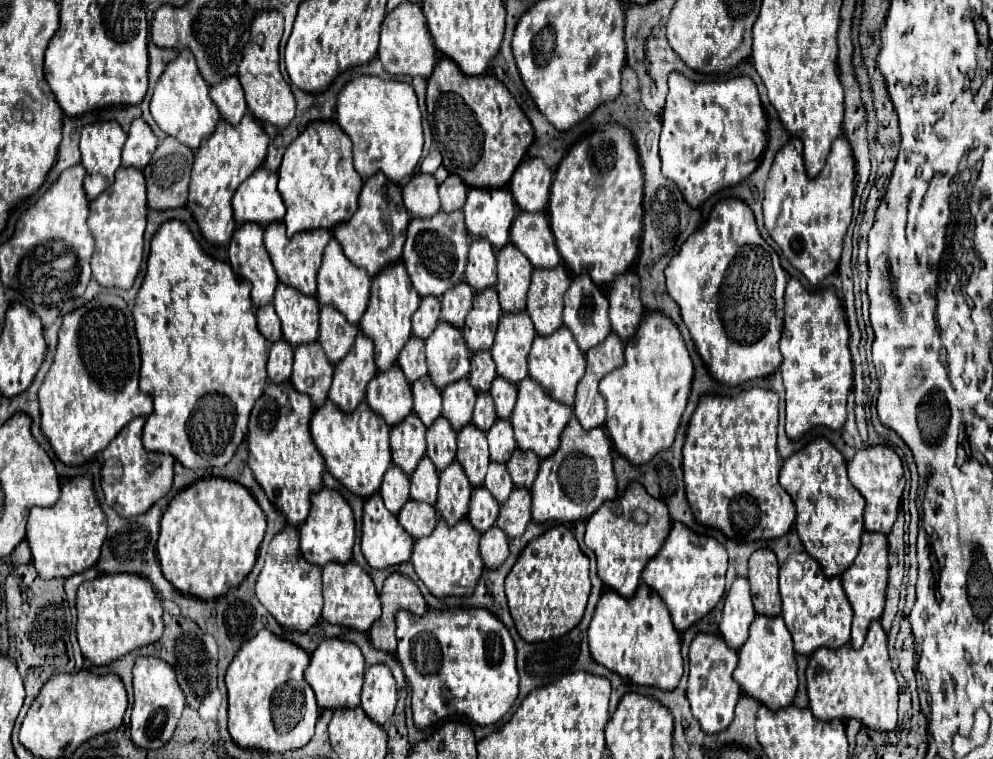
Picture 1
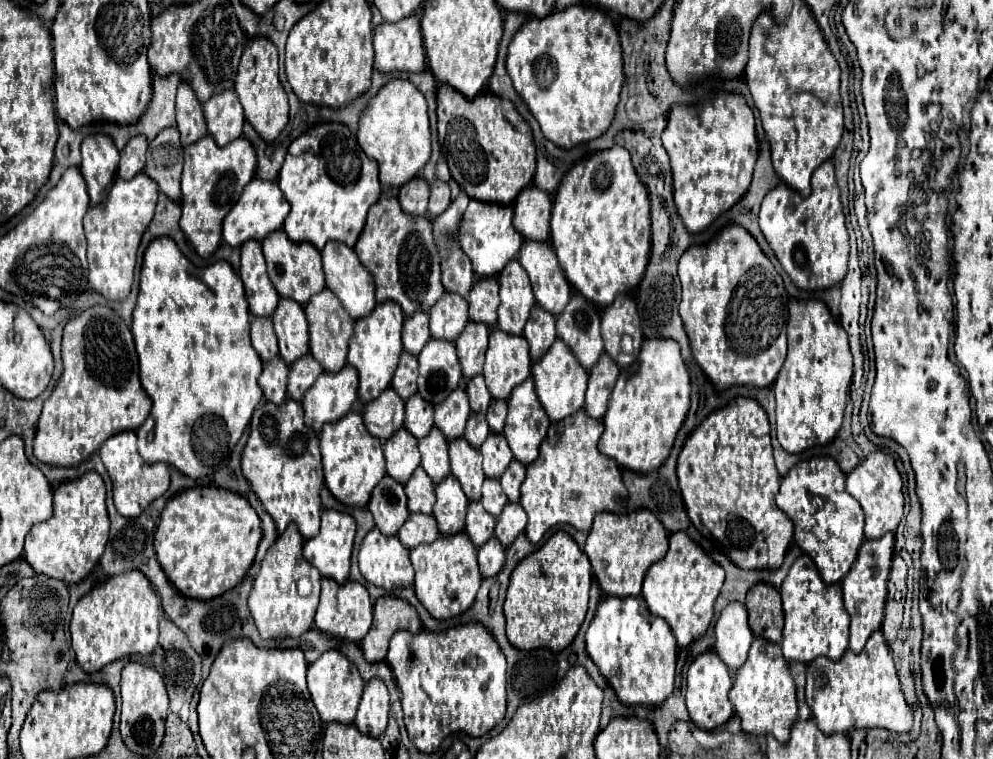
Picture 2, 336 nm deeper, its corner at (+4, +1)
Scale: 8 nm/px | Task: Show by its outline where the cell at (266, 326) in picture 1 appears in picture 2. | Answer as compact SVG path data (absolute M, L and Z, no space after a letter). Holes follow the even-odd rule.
M255 317L253 319L251 341L253 341L253 347L255 347L255 351L263 363L277 357L277 353L279 353L277 337L273 331L273 321L269 317Z

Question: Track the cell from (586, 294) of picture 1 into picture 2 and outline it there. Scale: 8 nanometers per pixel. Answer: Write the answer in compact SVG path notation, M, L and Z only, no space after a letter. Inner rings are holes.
M575 293L565 311L557 317L557 337L565 341L585 369L591 369L603 355L603 339L599 333L599 313L595 303L585 301L585 297Z

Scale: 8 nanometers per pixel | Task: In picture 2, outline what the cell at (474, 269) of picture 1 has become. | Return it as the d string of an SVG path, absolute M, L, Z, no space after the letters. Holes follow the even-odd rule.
M497 279L475 281L469 293L469 319L475 323L485 323L489 329L495 329L497 307L499 307Z

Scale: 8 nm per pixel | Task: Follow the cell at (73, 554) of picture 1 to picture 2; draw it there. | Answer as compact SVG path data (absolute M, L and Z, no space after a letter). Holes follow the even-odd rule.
M89 471L79 479L61 483L53 491L53 517L45 523L37 523L29 531L23 557L35 573L43 573L71 585L83 581L91 573L103 555L107 541L109 517L105 509L105 483L95 471Z

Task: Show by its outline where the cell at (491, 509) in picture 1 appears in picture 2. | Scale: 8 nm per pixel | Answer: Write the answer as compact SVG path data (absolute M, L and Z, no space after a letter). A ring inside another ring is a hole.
M479 501L469 503L465 533L469 535L473 545L475 547L485 545L485 541L489 541L493 537L493 531L495 531L495 517L489 515Z

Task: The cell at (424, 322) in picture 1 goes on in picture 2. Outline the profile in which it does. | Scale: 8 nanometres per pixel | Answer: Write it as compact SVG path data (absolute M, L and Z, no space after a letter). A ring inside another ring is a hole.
M417 311L417 313L409 315L403 325L403 349L407 353L419 355L429 339L431 339L431 333L429 333L427 313Z

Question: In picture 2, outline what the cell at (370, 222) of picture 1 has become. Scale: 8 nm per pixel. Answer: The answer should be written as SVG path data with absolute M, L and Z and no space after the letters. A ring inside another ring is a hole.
M385 193L381 195L381 201L377 205L373 205L369 209L367 215L367 225L361 233L361 239L355 245L355 251L361 259L361 263L371 271L375 285L377 285L377 301L385 303L385 301L393 301L401 307L401 311L405 315L419 311L429 311L435 301L445 293L445 287L441 283L441 257L439 257L439 249L433 237L433 221L429 217L417 217L417 215L409 215L399 207L399 201L395 197L387 197Z

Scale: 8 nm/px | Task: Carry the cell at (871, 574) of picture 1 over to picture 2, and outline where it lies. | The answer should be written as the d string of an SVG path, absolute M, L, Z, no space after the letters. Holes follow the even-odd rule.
M887 533L881 539L865 541L859 549L857 561L851 567L851 571L843 579L843 599L845 599L845 609L851 615L851 641L849 649L853 653L861 653L867 639L871 637L873 631L881 627L883 621L883 609L885 609L885 597L887 597L887 579L891 571L891 559L893 559L893 545L895 545L895 535Z

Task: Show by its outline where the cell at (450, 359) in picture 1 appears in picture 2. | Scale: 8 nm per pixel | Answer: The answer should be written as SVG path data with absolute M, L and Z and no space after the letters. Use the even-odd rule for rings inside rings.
M431 339L417 357L419 361L419 395L431 405L439 405L457 389L461 367L455 345L441 339Z

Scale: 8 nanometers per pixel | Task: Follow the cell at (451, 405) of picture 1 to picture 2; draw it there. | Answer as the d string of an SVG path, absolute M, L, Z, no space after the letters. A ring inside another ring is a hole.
M459 387L447 397L443 403L435 407L435 427L445 435L445 439L453 441L457 437L463 437L465 421L471 415L467 393Z

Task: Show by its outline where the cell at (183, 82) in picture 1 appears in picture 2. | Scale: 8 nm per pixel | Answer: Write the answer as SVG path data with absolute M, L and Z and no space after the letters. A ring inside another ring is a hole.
M181 83L177 89L177 129L181 135L181 145L191 145L207 135L207 125L203 119L201 103L197 101L193 89Z

